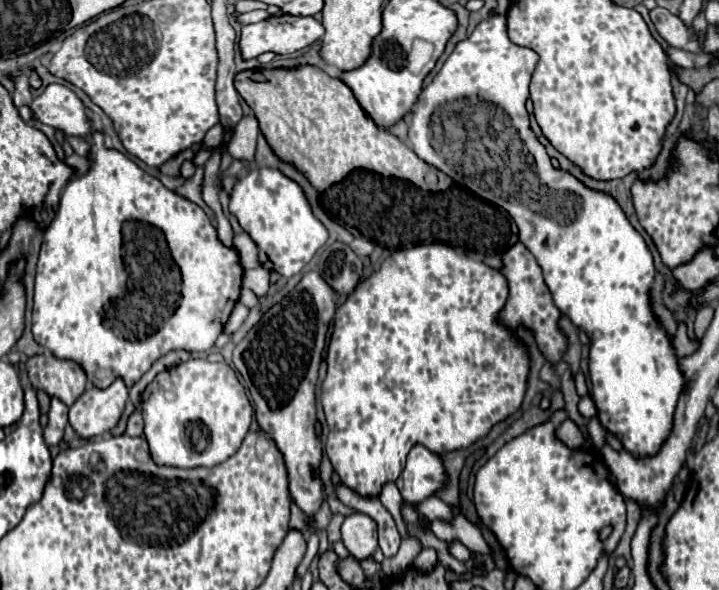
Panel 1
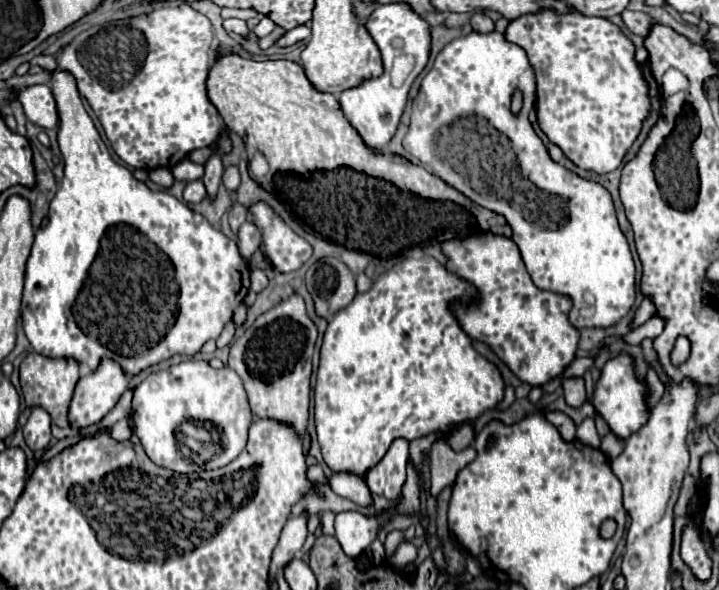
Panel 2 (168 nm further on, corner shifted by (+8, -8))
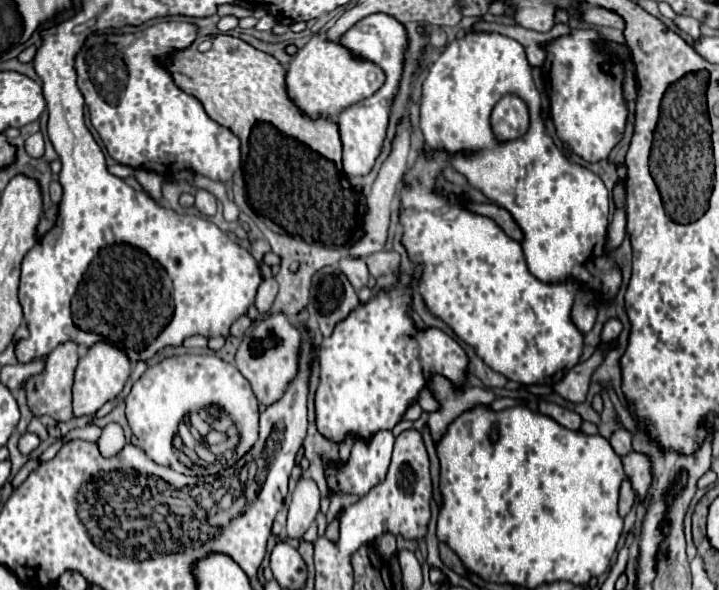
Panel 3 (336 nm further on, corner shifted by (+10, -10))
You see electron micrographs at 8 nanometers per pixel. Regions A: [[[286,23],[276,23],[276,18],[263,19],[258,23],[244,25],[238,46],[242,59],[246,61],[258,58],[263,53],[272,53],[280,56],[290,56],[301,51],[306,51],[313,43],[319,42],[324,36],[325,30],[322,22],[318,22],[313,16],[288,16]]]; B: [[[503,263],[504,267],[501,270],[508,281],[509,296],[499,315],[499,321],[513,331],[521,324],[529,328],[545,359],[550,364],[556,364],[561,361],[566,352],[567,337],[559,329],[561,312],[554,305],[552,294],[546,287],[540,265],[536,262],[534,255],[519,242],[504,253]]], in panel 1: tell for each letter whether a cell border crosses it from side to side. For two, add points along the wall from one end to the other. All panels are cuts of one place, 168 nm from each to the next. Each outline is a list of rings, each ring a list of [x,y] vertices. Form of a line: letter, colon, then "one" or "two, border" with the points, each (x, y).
A: one
B: one

